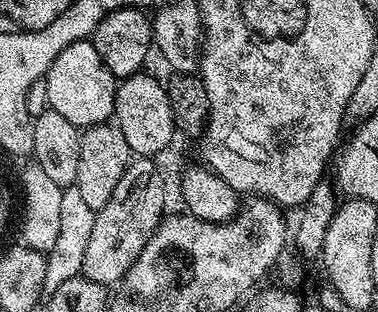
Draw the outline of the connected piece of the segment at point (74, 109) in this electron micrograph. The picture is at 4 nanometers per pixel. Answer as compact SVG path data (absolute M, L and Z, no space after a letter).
M80 39L67 45L67 49L63 49L63 53L59 53L59 57L55 57L55 61L49 66L44 81L47 85L48 110L60 113L78 129L94 127L113 119L119 81L113 76L111 69L103 65L103 57L95 53L95 45L89 39Z

